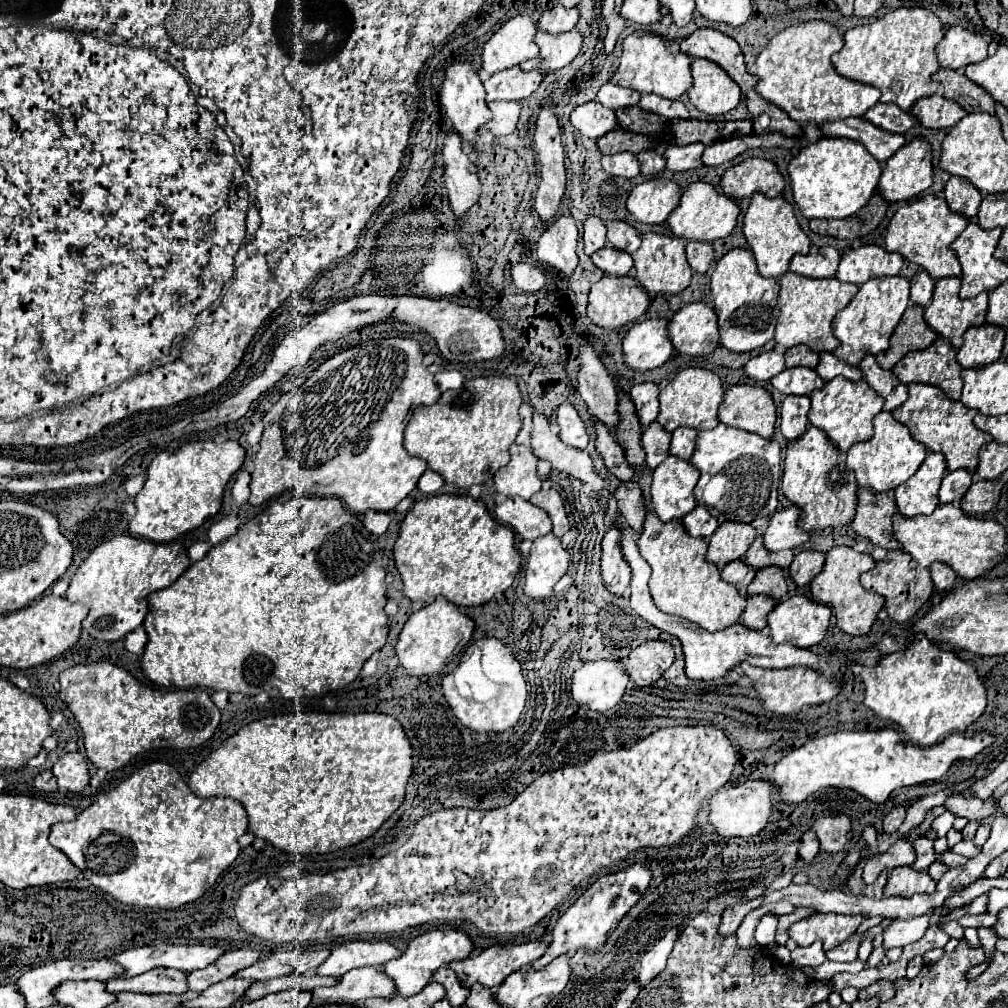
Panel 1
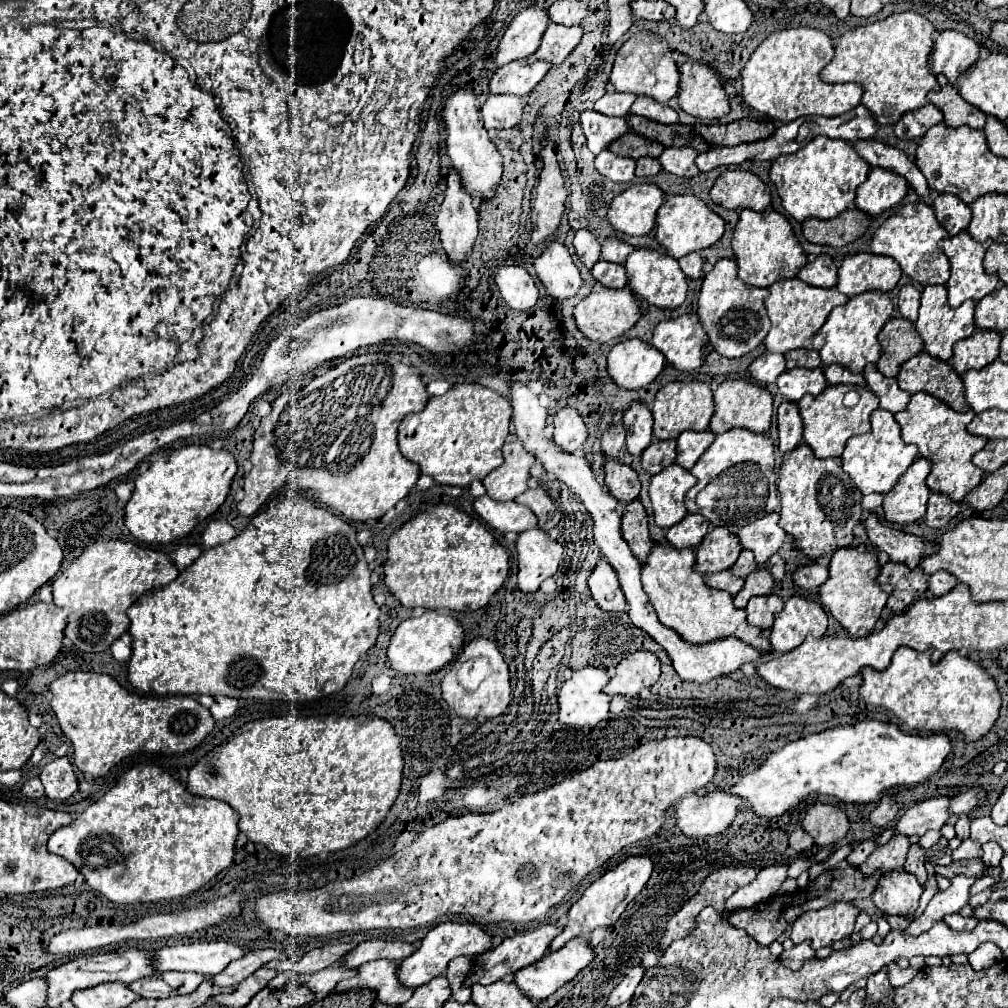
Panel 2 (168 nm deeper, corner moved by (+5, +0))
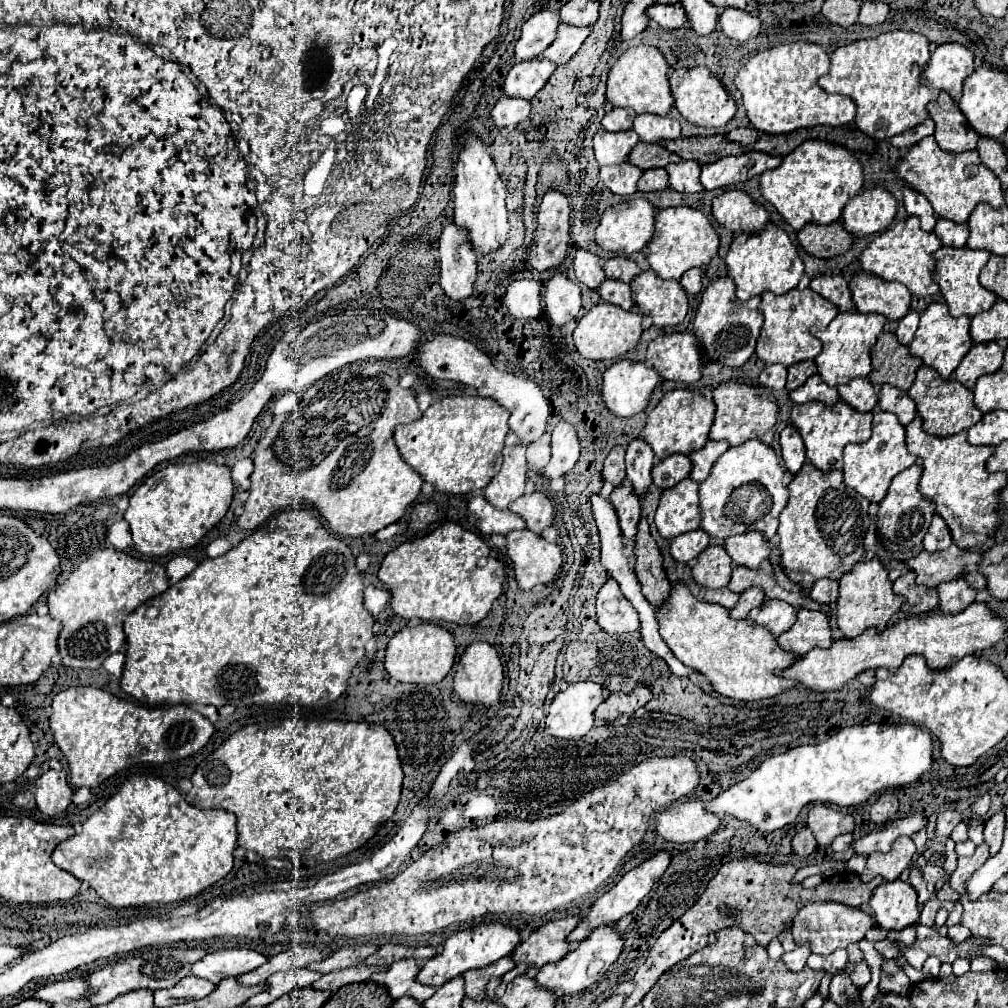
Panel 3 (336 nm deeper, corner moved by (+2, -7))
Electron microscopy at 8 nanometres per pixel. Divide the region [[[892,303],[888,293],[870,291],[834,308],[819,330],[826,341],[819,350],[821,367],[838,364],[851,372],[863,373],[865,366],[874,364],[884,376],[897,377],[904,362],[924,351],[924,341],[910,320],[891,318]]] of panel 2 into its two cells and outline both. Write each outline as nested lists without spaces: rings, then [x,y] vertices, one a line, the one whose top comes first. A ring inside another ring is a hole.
[[[870,291],[857,294],[843,306],[834,308],[819,330],[826,341],[819,350],[821,367],[838,364],[851,372],[863,373],[865,366],[877,364],[881,356],[881,344],[877,337],[884,324],[891,319],[892,303],[888,293]]]
[[[906,318],[888,319],[878,334],[881,356],[875,366],[888,378],[895,378],[902,364],[924,351],[924,341],[916,332],[914,323]]]

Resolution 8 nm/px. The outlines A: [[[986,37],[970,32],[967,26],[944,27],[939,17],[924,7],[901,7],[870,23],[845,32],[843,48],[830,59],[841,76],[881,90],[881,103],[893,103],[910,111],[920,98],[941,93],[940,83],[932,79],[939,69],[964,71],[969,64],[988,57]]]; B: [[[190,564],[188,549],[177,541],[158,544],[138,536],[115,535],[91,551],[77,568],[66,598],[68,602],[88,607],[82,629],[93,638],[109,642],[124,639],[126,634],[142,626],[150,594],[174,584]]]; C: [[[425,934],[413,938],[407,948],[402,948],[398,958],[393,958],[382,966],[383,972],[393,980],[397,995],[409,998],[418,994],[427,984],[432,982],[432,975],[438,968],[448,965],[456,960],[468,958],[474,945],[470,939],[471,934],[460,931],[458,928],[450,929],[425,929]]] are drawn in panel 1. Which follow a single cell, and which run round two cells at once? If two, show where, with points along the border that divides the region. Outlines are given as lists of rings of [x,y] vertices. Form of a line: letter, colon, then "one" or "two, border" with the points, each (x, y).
A: two, border (945, 28), (941, 39), (935, 46), (935, 57), (940, 68)
B: one
C: one

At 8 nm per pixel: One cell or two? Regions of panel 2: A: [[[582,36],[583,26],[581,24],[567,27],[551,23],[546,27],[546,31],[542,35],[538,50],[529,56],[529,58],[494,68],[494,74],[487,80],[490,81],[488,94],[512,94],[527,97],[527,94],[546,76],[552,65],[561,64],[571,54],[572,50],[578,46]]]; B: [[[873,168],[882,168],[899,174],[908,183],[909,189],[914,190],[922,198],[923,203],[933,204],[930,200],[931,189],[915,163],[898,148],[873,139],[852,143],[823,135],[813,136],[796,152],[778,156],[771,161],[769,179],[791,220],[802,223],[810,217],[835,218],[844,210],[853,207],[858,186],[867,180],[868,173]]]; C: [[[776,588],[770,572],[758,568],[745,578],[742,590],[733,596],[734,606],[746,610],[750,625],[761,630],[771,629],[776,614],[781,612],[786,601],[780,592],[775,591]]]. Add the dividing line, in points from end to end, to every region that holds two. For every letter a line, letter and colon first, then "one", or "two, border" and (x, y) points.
A: two, border (524, 60), (528, 62), (543, 59), (552, 64)
B: two, border (853, 143), (855, 151), (871, 168)
C: two, border (775, 591), (766, 595), (754, 595), (744, 606), (745, 608)

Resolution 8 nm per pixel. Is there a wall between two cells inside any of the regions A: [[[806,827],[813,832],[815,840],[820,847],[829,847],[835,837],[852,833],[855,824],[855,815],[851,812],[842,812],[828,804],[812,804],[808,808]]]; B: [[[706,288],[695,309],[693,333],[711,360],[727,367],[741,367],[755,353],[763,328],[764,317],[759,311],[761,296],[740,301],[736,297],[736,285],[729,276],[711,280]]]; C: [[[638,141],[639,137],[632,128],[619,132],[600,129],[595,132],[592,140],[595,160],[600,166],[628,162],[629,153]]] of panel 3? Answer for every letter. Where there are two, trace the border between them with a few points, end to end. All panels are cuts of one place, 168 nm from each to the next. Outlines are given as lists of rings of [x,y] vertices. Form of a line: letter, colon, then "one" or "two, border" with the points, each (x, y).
A: one
B: one
C: one

